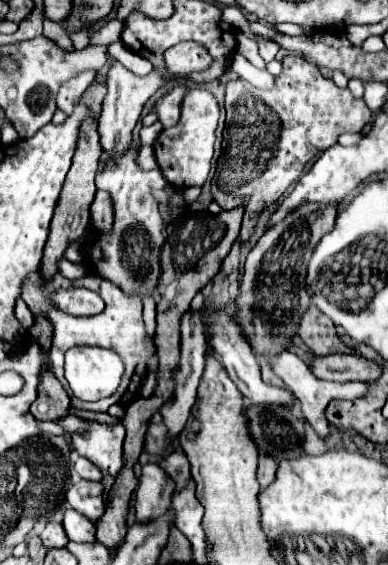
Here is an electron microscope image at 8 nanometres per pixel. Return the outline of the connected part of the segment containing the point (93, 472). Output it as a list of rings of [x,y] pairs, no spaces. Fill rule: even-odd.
[[[78,458],[76,464],[74,464],[74,468],[78,470],[78,474],[80,474],[84,480],[102,480],[100,468],[96,468],[96,466],[94,466],[90,460],[86,460],[86,458]]]

